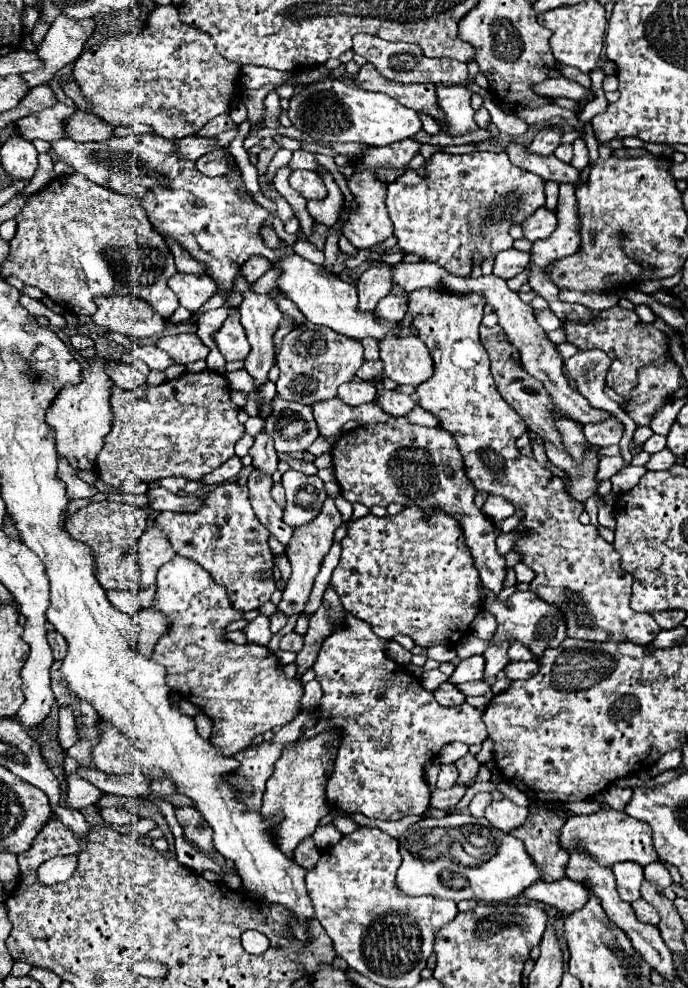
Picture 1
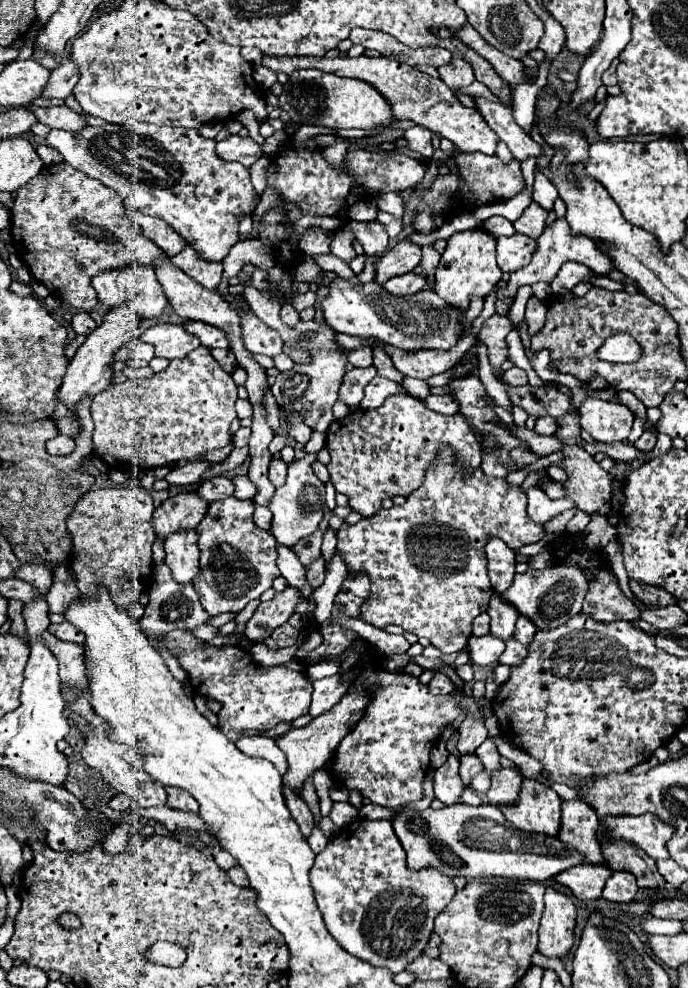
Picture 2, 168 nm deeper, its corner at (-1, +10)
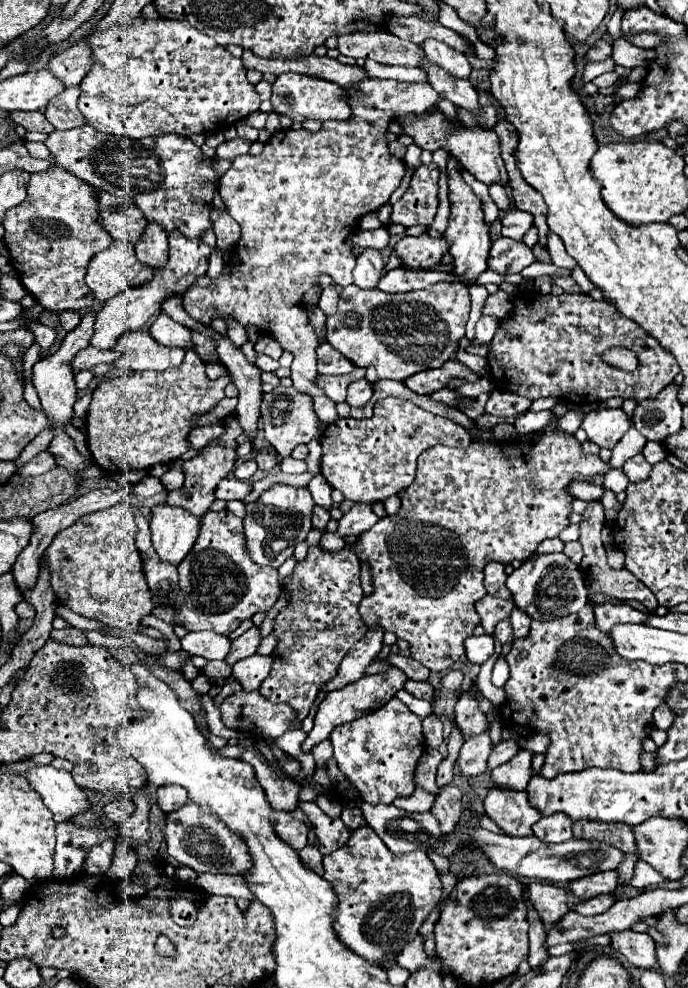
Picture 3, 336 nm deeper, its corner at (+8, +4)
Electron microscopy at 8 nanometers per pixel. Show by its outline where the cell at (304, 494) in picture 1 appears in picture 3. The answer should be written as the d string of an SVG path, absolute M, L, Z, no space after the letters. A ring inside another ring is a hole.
M273 484L255 502L247 504L247 516L245 516L243 524L245 524L245 538L247 538L247 548L251 552L251 558L261 566L279 568L287 558L293 556L295 544L303 542L307 538L307 534L311 532L313 508L315 508L315 502L311 498L311 492L307 488L295 488L289 484ZM285 528L295 530L295 540L291 540L285 550L275 554L271 550L271 540L279 538Z

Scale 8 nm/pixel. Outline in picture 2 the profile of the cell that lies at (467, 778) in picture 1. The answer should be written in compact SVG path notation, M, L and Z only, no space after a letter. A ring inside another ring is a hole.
M468 716L458 728L458 752L470 754L488 738L488 730L484 726L484 718Z

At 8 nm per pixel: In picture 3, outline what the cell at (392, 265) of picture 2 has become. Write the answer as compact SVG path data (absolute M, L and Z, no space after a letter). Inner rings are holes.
M421 234L417 238L411 236L403 236L397 244L395 244L395 254L401 258L401 266L403 268L435 268L441 260L441 256L447 252L447 242L445 238L433 240L429 238L429 234Z

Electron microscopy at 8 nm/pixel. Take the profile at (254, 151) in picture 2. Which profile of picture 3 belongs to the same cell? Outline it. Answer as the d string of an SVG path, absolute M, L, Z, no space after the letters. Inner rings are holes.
M235 138L235 140L223 142L223 144L217 148L217 158L223 158L223 160L235 160L237 156L247 154L247 152L249 152L249 146L251 146L251 142L243 140L243 138Z

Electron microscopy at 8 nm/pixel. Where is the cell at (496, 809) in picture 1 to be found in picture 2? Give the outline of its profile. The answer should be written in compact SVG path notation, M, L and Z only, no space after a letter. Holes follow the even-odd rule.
M500 768L494 776L492 776L492 786L488 790L488 800L494 806L500 804L510 804L518 800L520 794L520 784L522 784L524 776L520 774L518 768Z

